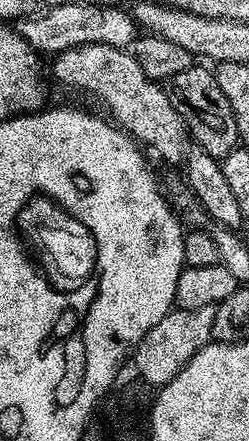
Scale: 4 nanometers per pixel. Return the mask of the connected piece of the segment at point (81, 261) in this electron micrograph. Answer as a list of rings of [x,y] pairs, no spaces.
[[[36,195],[23,204],[23,210],[17,218],[17,229],[22,240],[36,254],[39,252],[43,256],[42,268],[60,282],[82,283],[94,271],[95,251],[89,247],[92,244],[91,232],[72,213],[67,212],[51,198]]]

